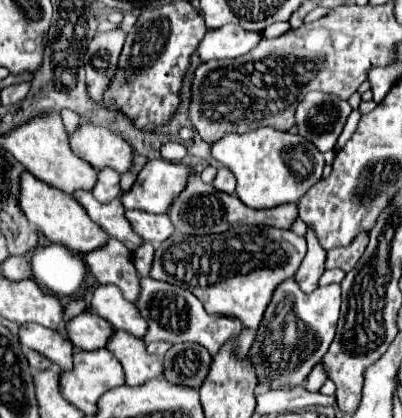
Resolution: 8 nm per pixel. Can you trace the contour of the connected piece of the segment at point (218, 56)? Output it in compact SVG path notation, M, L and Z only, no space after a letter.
M228 24L218 30L208 30L202 44L198 46L198 54L202 62L238 58L258 46L260 40L262 32L248 32L242 26Z

